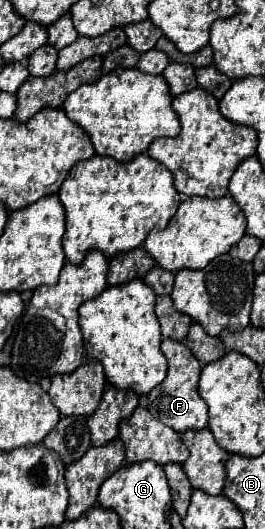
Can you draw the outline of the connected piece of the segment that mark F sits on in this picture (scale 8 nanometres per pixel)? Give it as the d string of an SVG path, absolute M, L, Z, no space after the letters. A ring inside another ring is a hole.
M163 340L161 342L161 352L165 354L165 358L169 362L169 370L167 370L165 380L159 386L155 386L149 392L149 396L145 396L145 408L159 422L163 422L165 426L173 428L179 434L183 434L187 430L203 430L203 428L207 428L207 404L197 394L197 382L199 382L199 374L201 374L201 364L195 360L195 356L191 356L191 350L181 342Z

